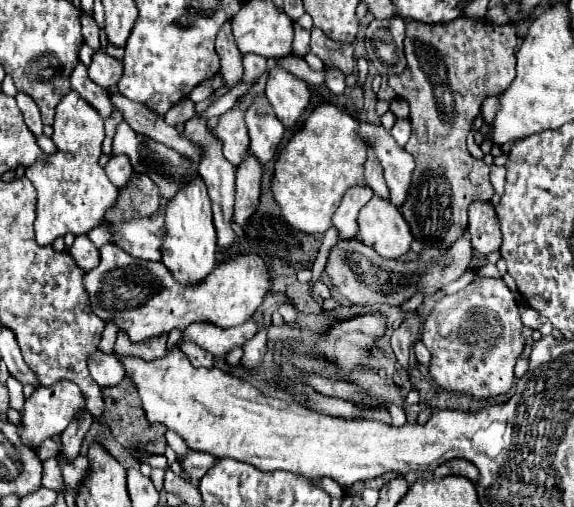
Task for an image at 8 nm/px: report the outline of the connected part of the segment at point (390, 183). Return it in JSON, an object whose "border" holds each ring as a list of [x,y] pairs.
{"border":[[[359,123],[359,133],[363,135],[365,143],[373,147],[375,155],[383,165],[385,181],[391,193],[389,201],[397,209],[401,209],[403,201],[407,199],[407,189],[411,187],[411,173],[415,169],[413,157],[403,147],[399,147],[391,137],[391,133],[381,125]]]}

